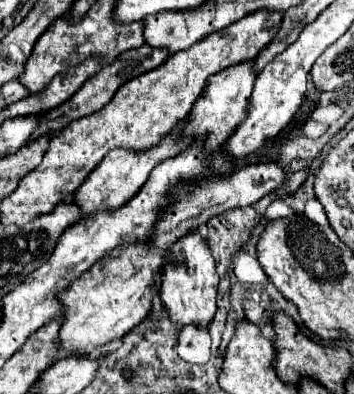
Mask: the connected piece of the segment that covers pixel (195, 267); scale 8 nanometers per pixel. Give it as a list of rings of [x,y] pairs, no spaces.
[[[192,230],[190,234],[182,236],[170,246],[170,258],[174,258],[174,262],[170,262],[166,270],[162,270],[160,286],[160,298],[164,306],[170,310],[170,318],[180,326],[196,324],[206,328],[216,312],[216,288],[218,288],[216,264],[208,248],[208,242],[200,236],[198,230]]]

